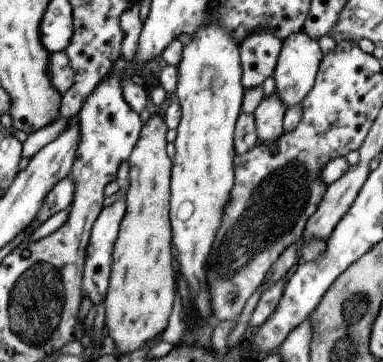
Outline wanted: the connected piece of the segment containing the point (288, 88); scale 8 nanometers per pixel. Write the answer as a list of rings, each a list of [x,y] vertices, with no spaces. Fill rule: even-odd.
[[[303,30],[282,42],[273,78],[275,94],[286,108],[300,104],[313,88],[322,57],[317,40],[307,36]]]

